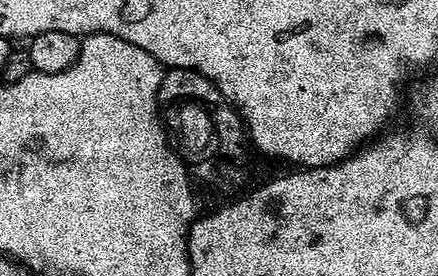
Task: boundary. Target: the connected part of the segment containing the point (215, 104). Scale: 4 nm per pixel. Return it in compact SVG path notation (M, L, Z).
M166 68L159 87L157 107L180 156L186 166L195 170L196 180L200 184L202 181L203 184L210 185L213 189L222 189L225 193L232 189L246 188L245 180L249 177L245 170L247 133L243 128L241 114L223 96L221 90L213 86L213 82L190 69Z

